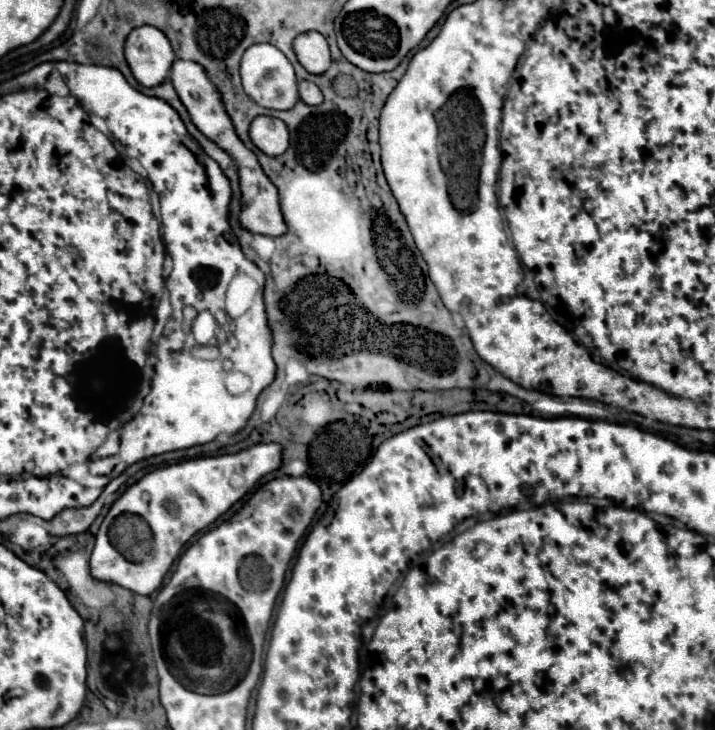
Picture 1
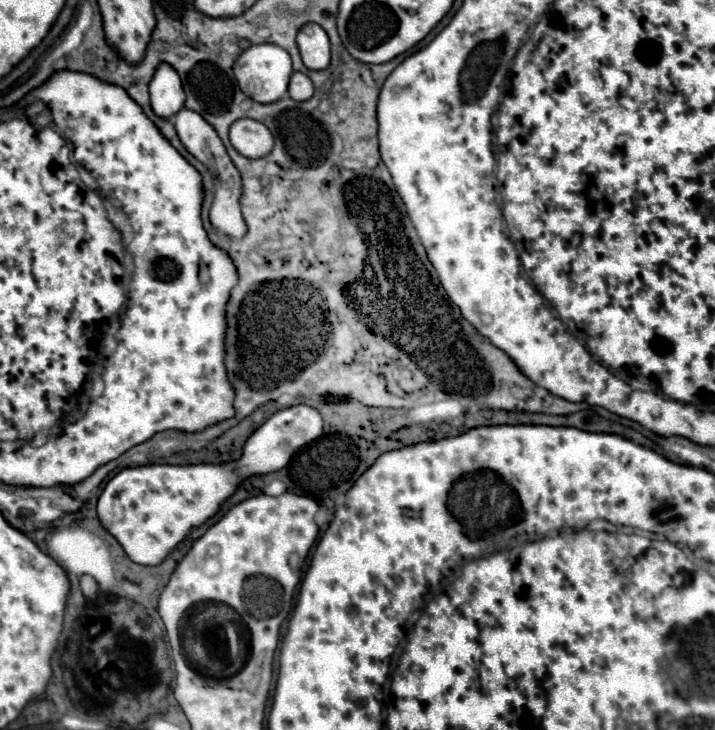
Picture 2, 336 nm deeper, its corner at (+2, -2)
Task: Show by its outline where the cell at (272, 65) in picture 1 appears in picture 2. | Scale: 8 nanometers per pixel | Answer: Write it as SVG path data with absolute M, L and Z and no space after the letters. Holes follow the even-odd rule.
M254 44L254 46L246 48L234 62L234 76L238 80L240 90L260 104L280 100L288 90L288 80L290 80L292 72L294 70L292 70L290 54L276 44Z

